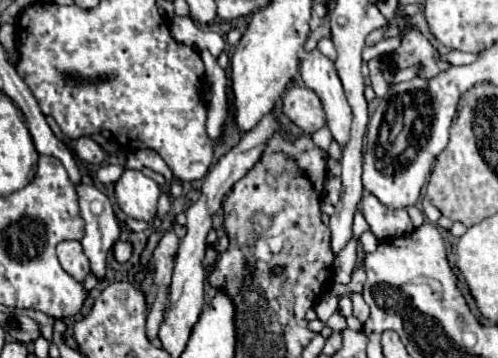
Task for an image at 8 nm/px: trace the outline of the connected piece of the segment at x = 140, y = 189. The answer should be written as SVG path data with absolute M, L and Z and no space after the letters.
M124 169L122 177L114 183L114 199L118 207L132 219L150 221L156 217L160 187L142 171Z

